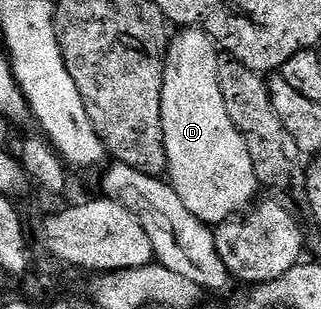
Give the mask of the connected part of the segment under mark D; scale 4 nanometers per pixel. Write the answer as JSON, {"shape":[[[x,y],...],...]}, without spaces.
{"shape":[[[185,27],[180,30],[181,33],[172,38],[169,43],[169,53],[165,57],[165,74],[163,75],[163,91],[161,92],[161,118],[163,119],[163,143],[167,151],[167,170],[168,184],[173,186],[175,195],[179,195],[179,199],[183,199],[183,203],[187,206],[187,211],[191,211],[191,215],[195,215],[195,219],[199,219],[203,224],[216,227],[222,221],[226,221],[239,213],[244,213],[246,209],[254,204],[255,198],[258,196],[259,182],[257,172],[251,163],[251,151],[247,151],[247,143],[243,139],[241,132],[235,127],[235,123],[231,123],[231,115],[227,115],[227,103],[223,103],[223,90],[219,88],[219,63],[222,54],[219,52],[219,46],[213,38],[209,37],[196,27]]]}

